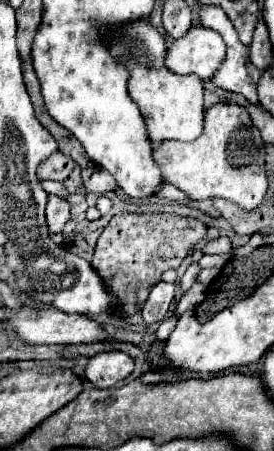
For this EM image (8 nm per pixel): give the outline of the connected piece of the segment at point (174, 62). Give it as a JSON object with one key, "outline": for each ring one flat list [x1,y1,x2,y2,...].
{"outline":[[193,26,185,36,177,38,169,48,167,68,177,74,195,74,201,80,209,80,209,76,213,76,221,68,221,64,225,62,225,56,227,56,227,46,217,32,203,26]]}

